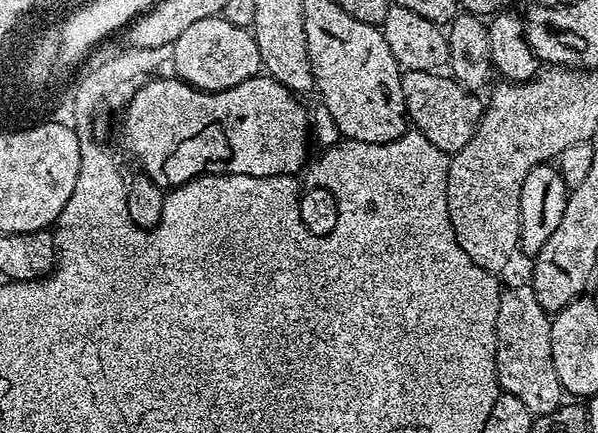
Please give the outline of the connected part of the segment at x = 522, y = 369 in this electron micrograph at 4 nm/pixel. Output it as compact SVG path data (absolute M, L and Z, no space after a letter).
M522 283L522 285L514 285L511 289L508 287L502 289L500 295L500 307L496 311L496 355L494 356L494 362L496 363L496 375L498 376L498 387L501 392L512 395L516 399L520 399L520 403L524 403L524 407L528 407L528 411L532 415L543 417L548 415L552 411L556 411L559 405L564 401L564 390L560 379L556 375L556 367L552 364L552 335L550 334L550 322L551 318L546 314L544 309L540 307L539 301L536 300L536 291L529 283Z

